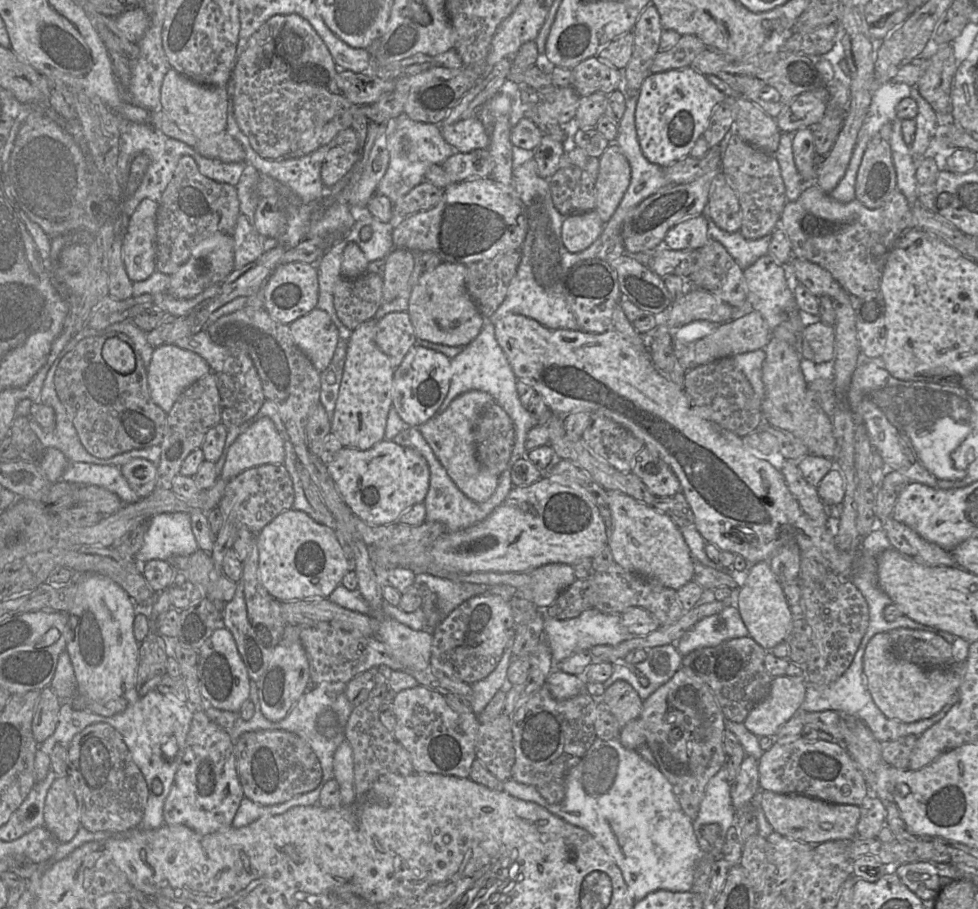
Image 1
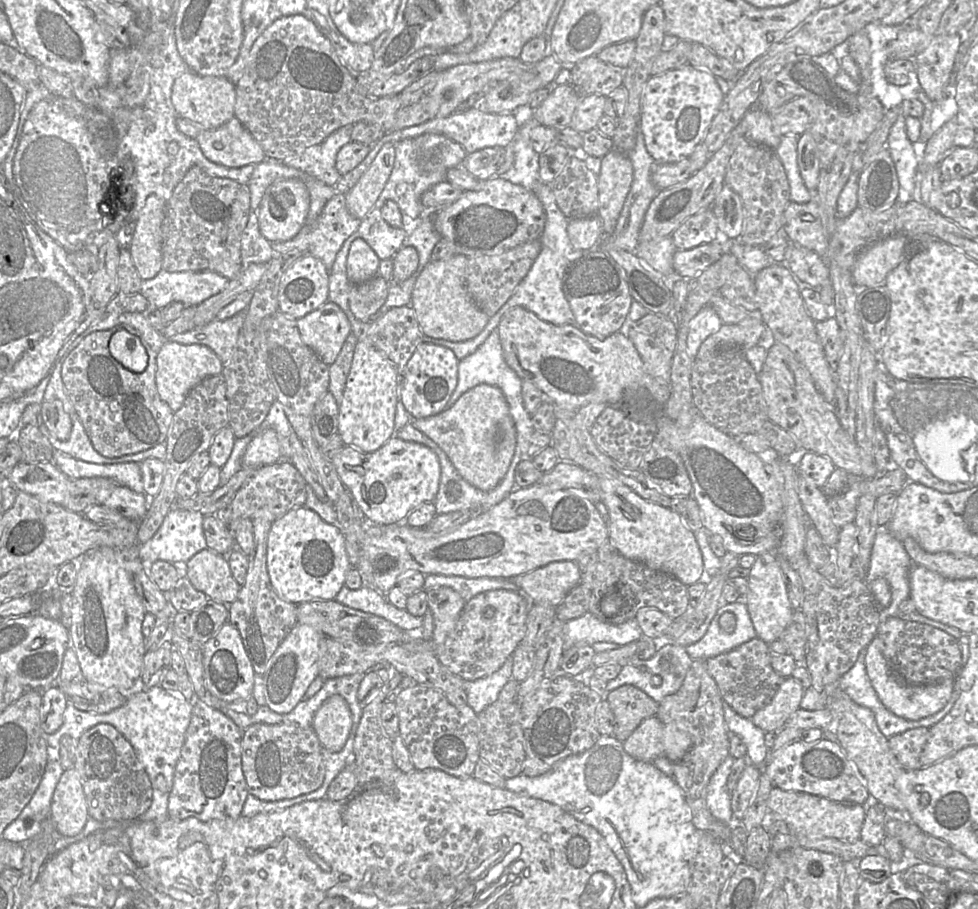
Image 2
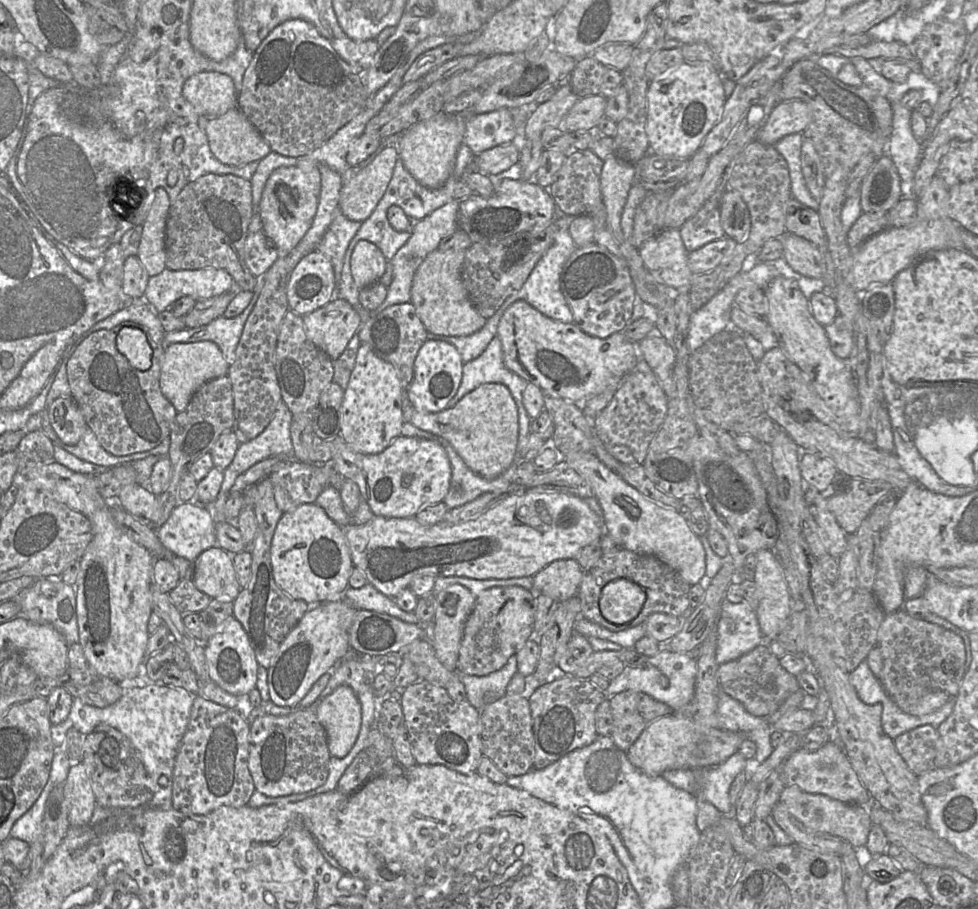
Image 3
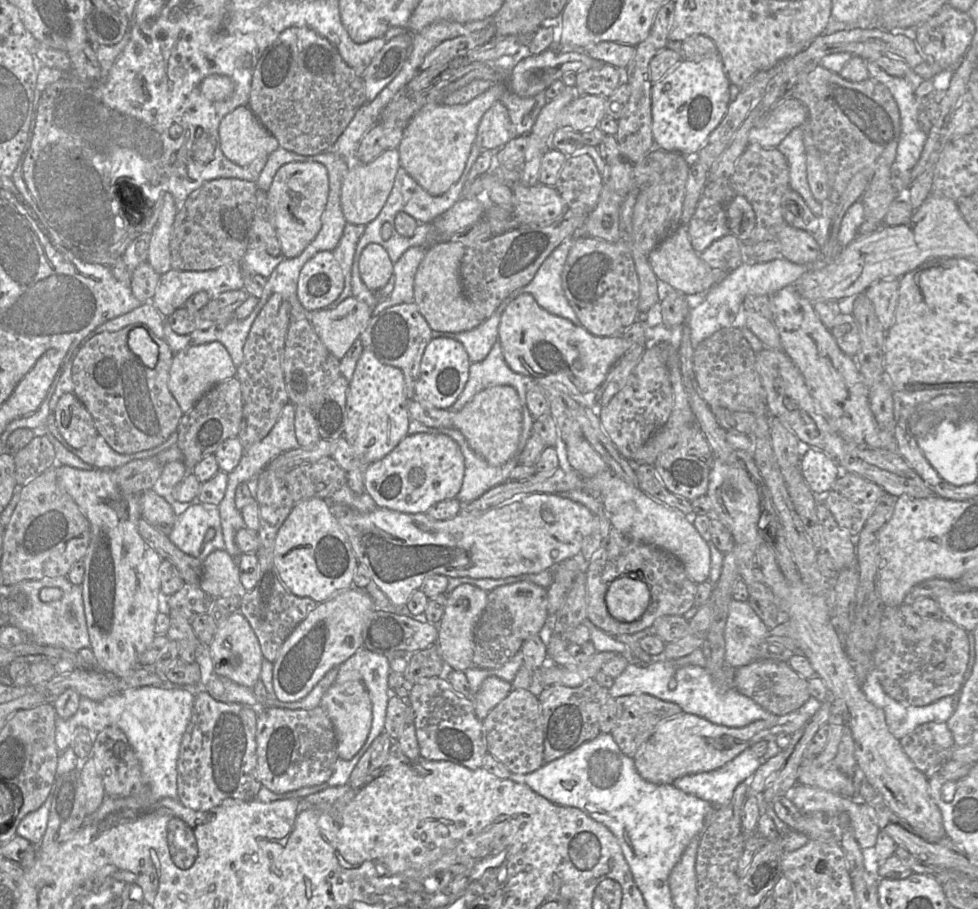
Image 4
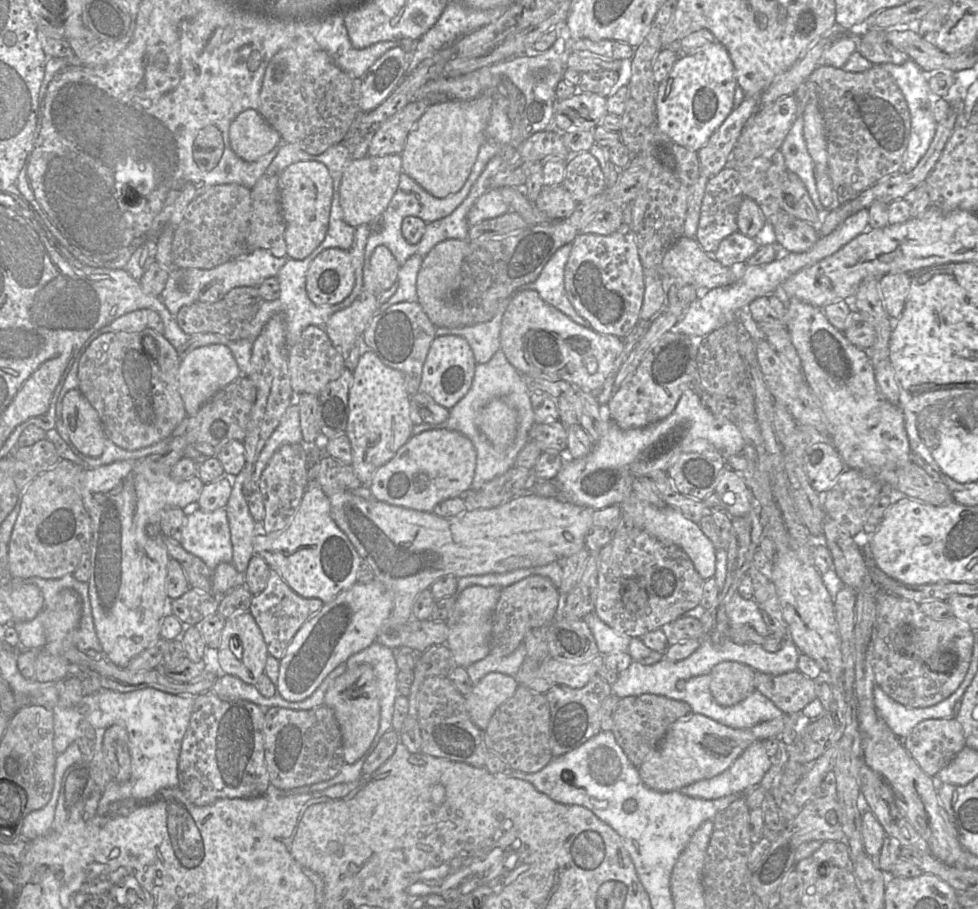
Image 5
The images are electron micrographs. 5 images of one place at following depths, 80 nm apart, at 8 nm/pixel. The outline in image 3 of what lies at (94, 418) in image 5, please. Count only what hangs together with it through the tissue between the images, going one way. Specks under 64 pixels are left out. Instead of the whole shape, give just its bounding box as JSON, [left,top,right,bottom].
[46,397,88,445]

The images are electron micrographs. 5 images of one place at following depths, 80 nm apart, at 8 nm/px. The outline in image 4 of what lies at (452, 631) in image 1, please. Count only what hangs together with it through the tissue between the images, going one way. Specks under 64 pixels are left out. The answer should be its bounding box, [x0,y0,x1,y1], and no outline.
[473,581,556,668]

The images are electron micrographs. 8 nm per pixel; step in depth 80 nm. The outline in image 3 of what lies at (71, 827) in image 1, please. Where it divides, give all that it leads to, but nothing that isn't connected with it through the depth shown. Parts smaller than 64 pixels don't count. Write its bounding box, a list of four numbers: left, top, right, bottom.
[64,763,96,826]

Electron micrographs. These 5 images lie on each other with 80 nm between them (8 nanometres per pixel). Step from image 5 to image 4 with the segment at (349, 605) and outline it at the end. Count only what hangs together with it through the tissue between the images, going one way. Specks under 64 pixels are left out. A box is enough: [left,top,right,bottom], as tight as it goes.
[273,587,374,702]

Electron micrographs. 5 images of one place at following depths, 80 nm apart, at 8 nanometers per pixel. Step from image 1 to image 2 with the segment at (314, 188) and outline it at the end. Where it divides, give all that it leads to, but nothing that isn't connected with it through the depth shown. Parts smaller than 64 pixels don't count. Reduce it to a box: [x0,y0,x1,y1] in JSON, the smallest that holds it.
[281,124,353,186]

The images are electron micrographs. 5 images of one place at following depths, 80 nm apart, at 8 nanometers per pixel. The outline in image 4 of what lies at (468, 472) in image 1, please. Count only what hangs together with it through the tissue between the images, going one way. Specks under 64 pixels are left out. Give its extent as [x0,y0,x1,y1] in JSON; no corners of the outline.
[409,386,523,466]

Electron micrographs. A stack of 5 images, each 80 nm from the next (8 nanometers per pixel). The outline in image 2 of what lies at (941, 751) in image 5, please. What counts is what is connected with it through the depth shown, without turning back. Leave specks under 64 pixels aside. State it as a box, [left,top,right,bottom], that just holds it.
[889,727,929,770]

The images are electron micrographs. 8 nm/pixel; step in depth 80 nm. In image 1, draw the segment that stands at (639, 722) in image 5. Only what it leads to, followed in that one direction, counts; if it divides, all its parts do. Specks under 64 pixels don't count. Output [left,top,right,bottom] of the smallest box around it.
[601,680,643,728]

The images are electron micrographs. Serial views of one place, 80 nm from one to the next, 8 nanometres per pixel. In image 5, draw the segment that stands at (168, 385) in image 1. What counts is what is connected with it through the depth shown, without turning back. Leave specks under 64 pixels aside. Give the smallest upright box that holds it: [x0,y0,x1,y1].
[178,344,241,416]

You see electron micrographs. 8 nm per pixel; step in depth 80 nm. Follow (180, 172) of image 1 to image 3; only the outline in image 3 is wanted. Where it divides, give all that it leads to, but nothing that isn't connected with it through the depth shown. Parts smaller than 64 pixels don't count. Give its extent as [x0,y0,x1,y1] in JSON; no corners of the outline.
[166,174,257,291]

